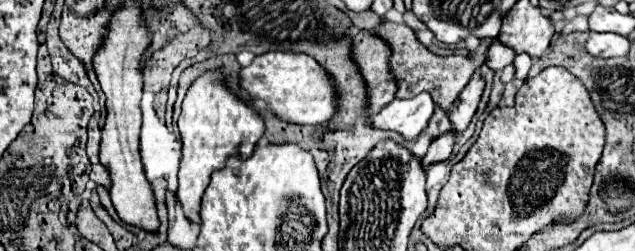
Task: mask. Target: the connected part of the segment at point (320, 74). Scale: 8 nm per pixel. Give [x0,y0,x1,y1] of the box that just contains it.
[240,53,340,125]

